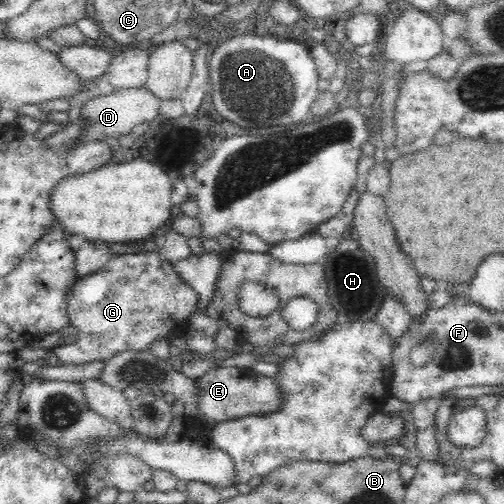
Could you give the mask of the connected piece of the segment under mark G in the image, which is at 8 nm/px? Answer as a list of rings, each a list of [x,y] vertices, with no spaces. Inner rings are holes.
[[[156,251],[112,255],[98,272],[80,277],[72,288],[72,294],[68,296],[69,324],[78,328],[77,341],[52,347],[51,350],[57,362],[64,365],[82,364],[92,360],[104,361],[124,350],[146,351],[154,340],[167,339],[168,332],[184,333],[188,316],[192,314],[196,302],[197,295],[194,290],[178,277],[172,263],[162,261]]]

